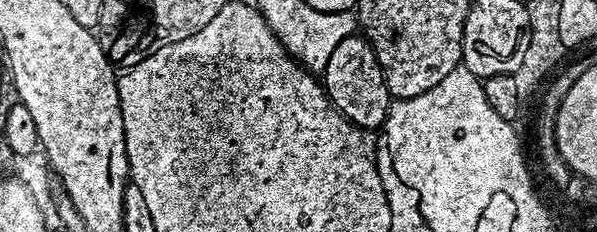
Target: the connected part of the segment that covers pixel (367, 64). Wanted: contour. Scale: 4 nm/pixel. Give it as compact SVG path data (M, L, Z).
M362 34L345 37L345 41L341 41L337 49L333 49L332 55L329 56L329 65L325 65L321 72L321 82L331 99L331 104L353 125L364 129L378 129L391 112L393 100L385 85L377 53L373 53L371 43L363 38Z

